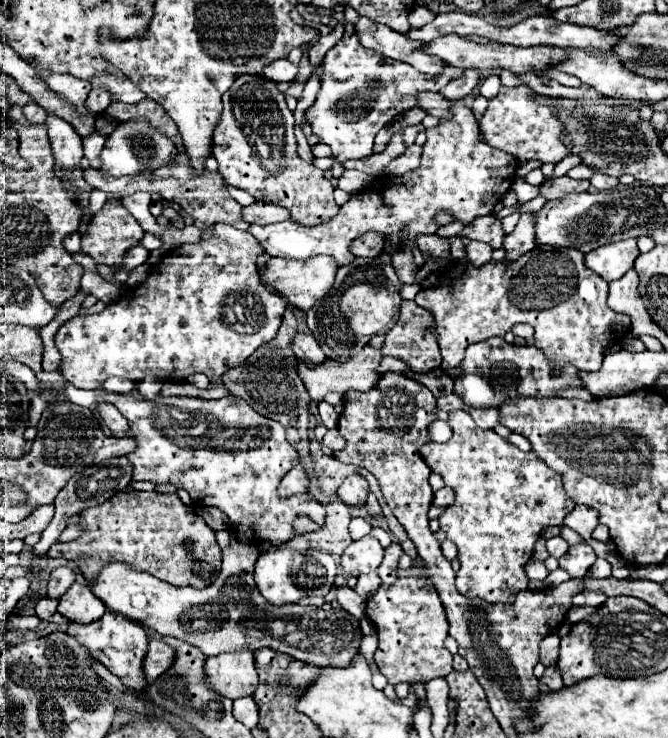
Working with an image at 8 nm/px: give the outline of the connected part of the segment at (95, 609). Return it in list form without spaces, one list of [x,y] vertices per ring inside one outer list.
[[[78,580],[60,598],[58,612],[74,622],[94,622],[102,618],[102,614],[106,612],[106,606],[92,594],[88,584]]]

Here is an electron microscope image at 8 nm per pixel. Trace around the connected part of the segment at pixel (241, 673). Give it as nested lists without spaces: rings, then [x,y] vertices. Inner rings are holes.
[[[244,646],[236,652],[222,652],[206,660],[208,684],[232,700],[240,696],[252,696],[258,684],[258,674],[254,668],[254,650]]]

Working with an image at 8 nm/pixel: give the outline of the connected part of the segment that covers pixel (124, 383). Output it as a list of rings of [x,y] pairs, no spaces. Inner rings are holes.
[[[108,378],[102,388],[104,388],[104,390],[110,390],[110,392],[120,392],[120,394],[124,394],[124,392],[132,392],[132,390],[136,388],[136,384],[130,382],[130,380],[122,380],[122,378]]]

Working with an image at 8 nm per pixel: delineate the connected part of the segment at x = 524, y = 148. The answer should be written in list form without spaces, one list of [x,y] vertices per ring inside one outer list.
[[[526,84],[512,86],[512,88],[502,86],[498,96],[494,96],[488,102],[486,112],[478,120],[478,128],[486,144],[512,154],[520,162],[540,160],[544,164],[546,162],[558,164],[562,158],[570,154],[572,146],[568,146],[562,140],[566,130],[562,120],[556,116],[556,110],[558,110],[556,106],[542,106],[538,98],[534,98],[532,88],[528,88]]]

